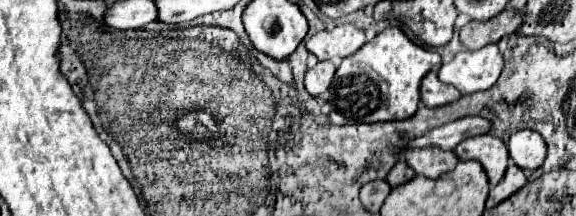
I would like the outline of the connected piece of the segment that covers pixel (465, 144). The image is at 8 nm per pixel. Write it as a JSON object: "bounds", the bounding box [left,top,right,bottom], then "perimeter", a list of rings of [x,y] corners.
{"bounds":[455,135,509,187],"perimeter":[[[493,135],[465,139],[455,147],[455,153],[461,161],[469,161],[469,159],[479,161],[489,177],[491,187],[495,187],[503,179],[509,165],[507,145]]]}

